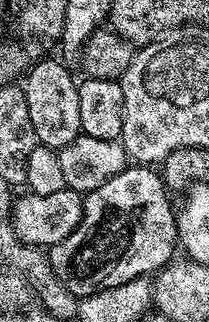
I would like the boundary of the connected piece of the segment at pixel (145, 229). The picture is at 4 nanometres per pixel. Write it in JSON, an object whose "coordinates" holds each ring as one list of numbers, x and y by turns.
{"coordinates":[[149,165,126,166,125,170,99,185,99,189,88,192,82,205,82,220,75,231,47,251,51,269,55,269,59,281,63,281,63,285,67,285,73,295,80,297,118,287,132,279,149,277,160,271,174,258,179,247,175,207,169,204,168,197,162,176]]}

